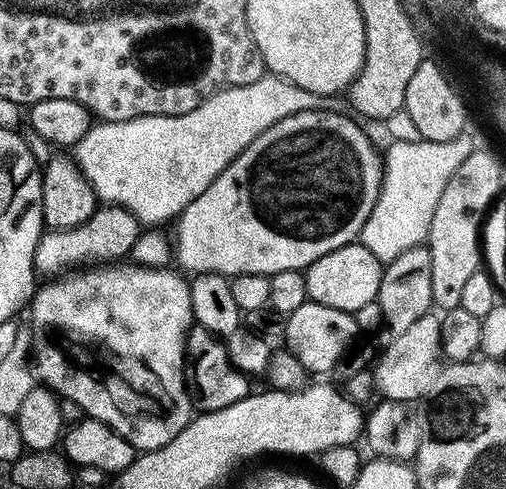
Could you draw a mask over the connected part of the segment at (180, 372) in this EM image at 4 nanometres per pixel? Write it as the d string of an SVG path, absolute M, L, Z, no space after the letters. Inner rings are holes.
M115 261L109 265L94 265L89 269L74 269L61 277L51 278L37 288L33 299L29 300L30 311L29 330L32 332L32 355L36 360L36 375L42 379L47 388L63 400L75 403L89 418L108 425L120 437L124 437L134 446L135 452L145 453L155 451L168 445L184 428L190 424L192 410L192 391L188 386L188 360L186 357L186 336L190 328L195 326L192 313L192 297L190 284L185 274L179 273L170 267L139 267L133 261Z

